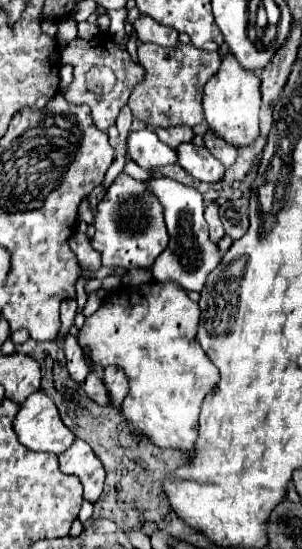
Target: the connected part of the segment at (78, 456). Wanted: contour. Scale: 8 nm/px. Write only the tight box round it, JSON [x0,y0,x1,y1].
[57,440,105,504]

